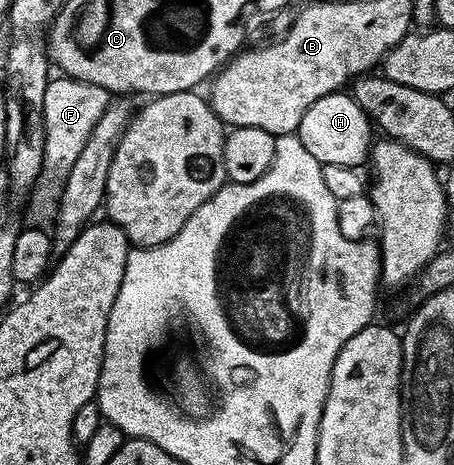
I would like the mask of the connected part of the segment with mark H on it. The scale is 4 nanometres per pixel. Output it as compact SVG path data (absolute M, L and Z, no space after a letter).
M345 91L326 94L306 111L303 123L305 127L313 127L313 139L309 137L303 139L305 149L309 150L323 166L357 167L368 162L373 146L373 138L371 139L373 123L352 94Z

